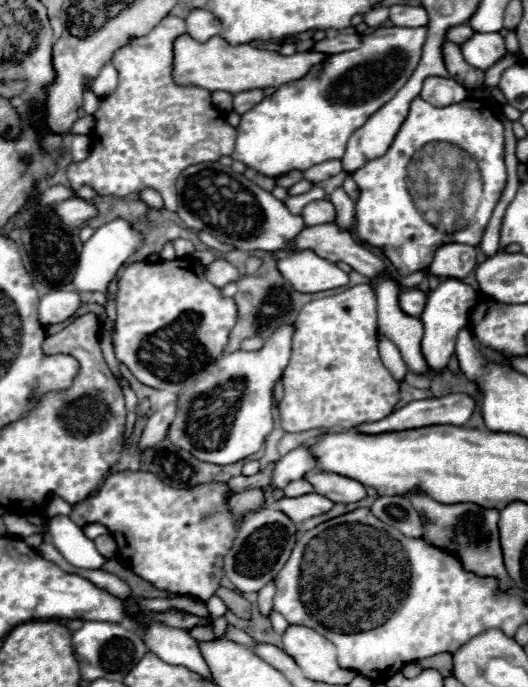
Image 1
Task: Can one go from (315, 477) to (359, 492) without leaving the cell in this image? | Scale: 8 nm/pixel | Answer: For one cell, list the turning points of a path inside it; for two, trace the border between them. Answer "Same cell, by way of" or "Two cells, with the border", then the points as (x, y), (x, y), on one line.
Same cell, by way of (337, 482)

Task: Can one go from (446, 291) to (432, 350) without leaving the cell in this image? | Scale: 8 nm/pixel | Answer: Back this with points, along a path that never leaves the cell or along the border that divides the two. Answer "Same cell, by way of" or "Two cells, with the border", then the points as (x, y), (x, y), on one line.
Same cell, by way of (432, 314)

